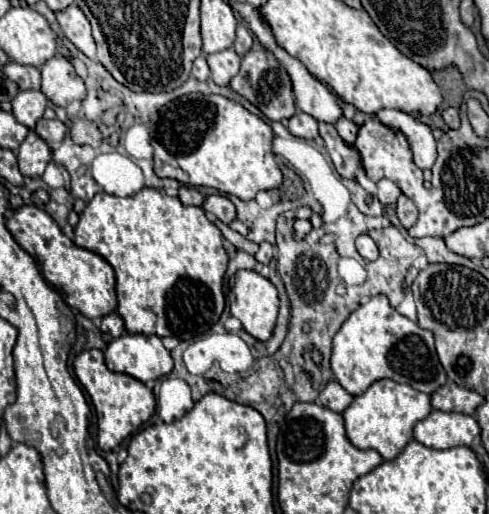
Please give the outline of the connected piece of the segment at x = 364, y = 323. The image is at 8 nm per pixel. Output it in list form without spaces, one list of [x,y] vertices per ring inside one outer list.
[[[376,295],[342,323],[332,343],[330,367],[334,379],[350,393],[364,393],[378,379],[392,379],[396,383],[408,383],[422,393],[432,393],[436,387],[444,385],[446,373],[436,357],[434,337],[430,331],[420,329],[416,323],[400,315],[390,307],[384,295]]]

